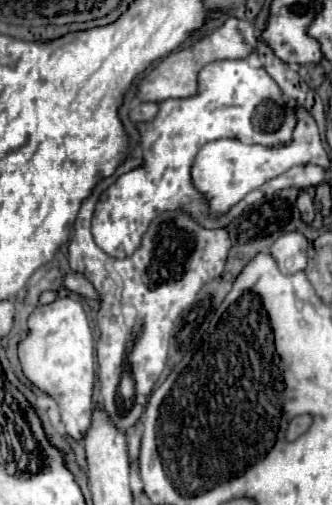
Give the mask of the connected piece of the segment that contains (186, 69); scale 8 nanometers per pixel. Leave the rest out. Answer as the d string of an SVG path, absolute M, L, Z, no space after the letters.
M231 17L225 21L223 27L219 27L211 35L199 39L195 45L185 47L185 49L177 49L175 53L161 59L161 63L155 69L151 69L145 75L145 79L139 83L137 97L141 101L157 101L157 103L171 99L171 97L193 97L193 95L197 95L197 75L205 65L209 65L217 59L245 59L253 51L255 51L255 47L249 45L241 37L241 33L237 29L237 19Z

